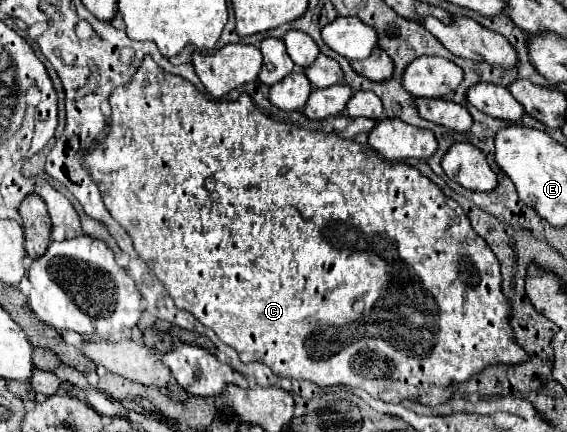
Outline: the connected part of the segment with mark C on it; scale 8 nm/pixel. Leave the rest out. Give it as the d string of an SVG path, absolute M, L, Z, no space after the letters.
M149 55L143 57L131 81L111 93L109 105L113 111L105 139L97 141L89 151L81 151L83 167L91 179L101 185L101 195L111 217L121 227L129 227L125 231L133 241L133 249L163 283L175 307L193 313L197 321L213 329L225 345L239 353L243 363L261 361L269 365L277 377L307 379L319 387L359 387L387 403L407 399L423 405L439 405L453 395L455 383L467 381L483 367L495 363L515 365L529 359L527 353L515 345L511 325L507 323L511 307L501 293L501 273L495 253L473 227L469 227L471 223L465 211L415 167L407 163L389 165L373 149L345 139L339 133L323 133L294 123L273 121L247 93L241 93L239 99L233 101L211 101L187 79L165 75Z

